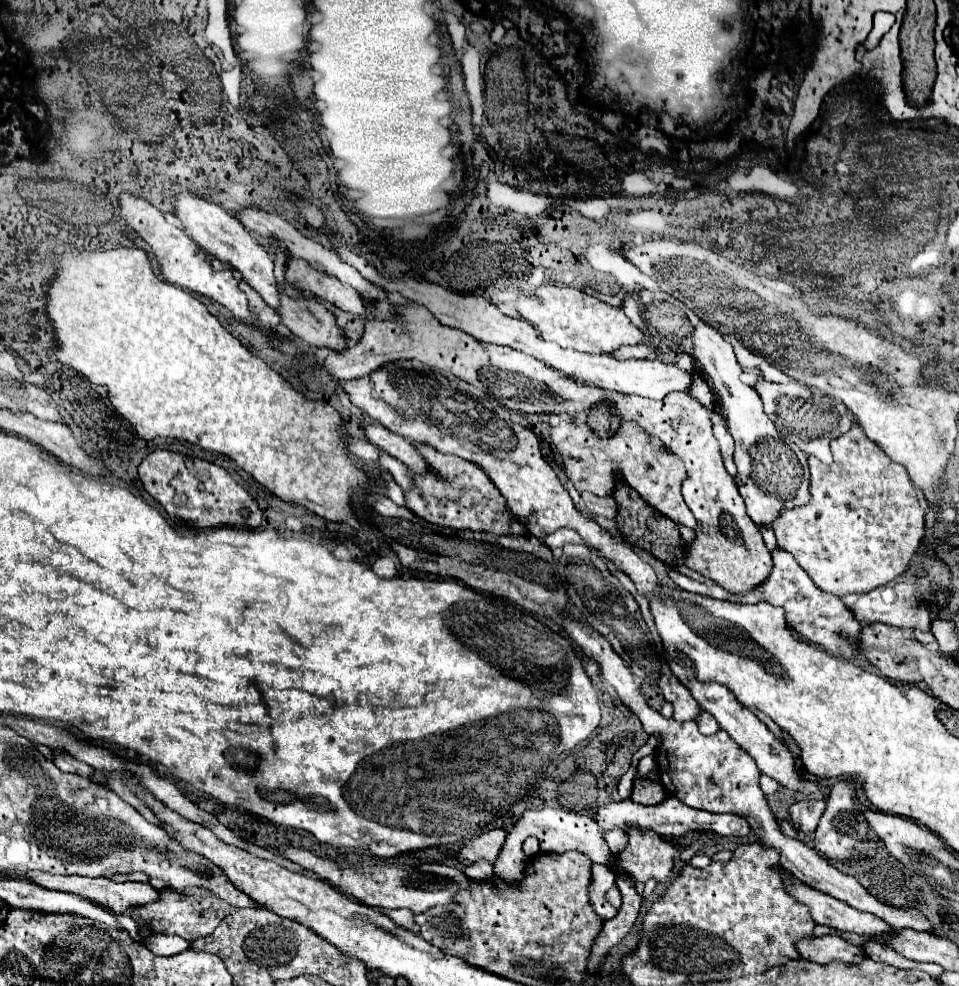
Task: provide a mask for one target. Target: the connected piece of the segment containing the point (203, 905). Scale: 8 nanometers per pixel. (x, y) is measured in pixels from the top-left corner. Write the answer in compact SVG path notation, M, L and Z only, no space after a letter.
M184 888L184 898L162 890L160 900L156 900L154 904L134 908L130 914L132 914L132 920L136 920L138 924L148 924L154 932L176 934L188 942L212 934L212 894L206 890L200 890L200 888L196 888L196 890Z

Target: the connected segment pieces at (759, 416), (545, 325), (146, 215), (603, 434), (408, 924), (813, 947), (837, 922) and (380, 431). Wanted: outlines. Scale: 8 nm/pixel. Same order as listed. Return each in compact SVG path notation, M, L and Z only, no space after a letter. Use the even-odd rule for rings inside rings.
M674 300L676 306L684 310L684 318L688 322L688 330L666 332L678 342L704 370L706 378L710 380L712 392L722 400L722 412L726 414L726 424L732 432L736 442L734 462L738 466L736 472L736 486L740 496L746 502L748 516L758 524L772 528L774 520L780 516L782 510L800 508L810 502L810 472L808 472L808 456L796 446L786 442L786 438L776 430L770 416L762 410L762 400L756 390L748 384L740 382L742 368L736 362L732 344L722 338L712 326L700 320L692 310L688 310L680 300ZM756 480L772 480L772 492L766 492Z
M546 284L530 292L520 290L520 296L516 300L516 310L522 320L534 324L542 340L556 342L562 348L574 348L578 352L588 352L588 354L610 354L622 344L644 342L644 332L638 326L634 326L620 308L610 306L576 288Z
M122 192L118 196L118 206L120 206L120 216L126 220L126 226L130 226L134 232L138 232L138 236L144 238L144 242L150 246L150 250L158 262L160 276L166 282L188 288L196 294L208 296L208 298L216 300L218 304L222 304L224 308L228 308L238 320L248 322L248 324L256 324L254 314L250 314L250 310L248 310L246 296L238 290L238 272L234 272L234 270L214 272L206 254L198 248L198 244L194 244L182 232L182 228L174 226L174 222L170 222L156 206L152 206L144 198L134 196L132 192Z
M604 402L596 404L594 408L590 408L588 420L586 420L588 426L592 428L592 432L596 436L600 436L600 438L610 438L618 430L618 426L620 426L620 420L610 414L608 406L610 406L608 402L606 404Z
M384 910L384 912L386 912L386 916L390 916L396 924L402 924L404 928L410 928L412 932L418 932L418 926L414 924L414 914L412 914L412 912L406 912L406 910L394 910L394 912Z
M836 934L800 940L796 948L804 960L818 962L818 964L830 964L838 960L848 966L858 966L864 960L864 950L860 946L854 946Z
M786 876L786 890L810 908L812 920L816 924L830 926L840 932L856 932L856 934L870 936L870 938L892 934L892 928L878 916L858 912L856 908L840 900L834 900L826 894L818 894L814 892L814 888L806 888L806 884L802 884L794 876Z
M362 420L362 428L364 428L364 434L368 438L370 444L378 446L380 450L388 452L390 456L394 456L396 460L404 462L414 474L426 474L428 466L426 462L422 460L422 456L416 452L414 444L404 440L402 436L390 432L388 428L384 426L378 426L378 424L370 424L368 420Z

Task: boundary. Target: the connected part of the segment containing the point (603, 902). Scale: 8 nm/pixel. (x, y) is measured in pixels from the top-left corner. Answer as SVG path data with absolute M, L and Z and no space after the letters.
M590 898L590 902L592 902L592 908L604 918L604 920L610 920L610 918L614 918L616 916L616 908L606 900L606 898Z

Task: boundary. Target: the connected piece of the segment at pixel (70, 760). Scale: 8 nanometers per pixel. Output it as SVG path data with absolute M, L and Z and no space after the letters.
M54 752L52 762L54 762L62 772L72 772L72 774L78 774L78 776L90 776L90 772L92 772L92 768L90 768L86 762L76 760L76 758L70 756L68 752Z

